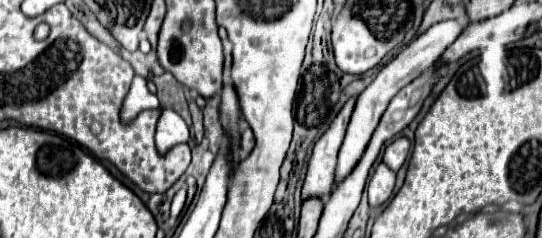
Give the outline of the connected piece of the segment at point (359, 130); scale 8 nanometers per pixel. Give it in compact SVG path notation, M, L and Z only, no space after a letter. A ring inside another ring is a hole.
M442 21L442 23L432 25L424 35L420 35L410 45L406 45L388 65L384 65L380 69L380 73L376 75L376 79L358 95L356 107L354 107L354 113L352 113L352 119L350 119L350 125L348 125L348 131L346 131L346 137L344 137L344 143L342 143L340 153L338 153L338 165L336 165L336 175L334 175L334 185L336 187L360 163L360 159L362 159L362 155L364 155L364 151L366 151L366 147L368 147L368 143L372 139L372 133L376 131L376 127L380 123L380 117L388 109L392 97L402 87L406 87L408 83L412 83L418 75L422 75L424 71L432 69L432 63L436 63L436 59L444 53L444 47L448 47L448 45L454 43L456 35L460 35L462 29L464 29L464 23L462 21Z

